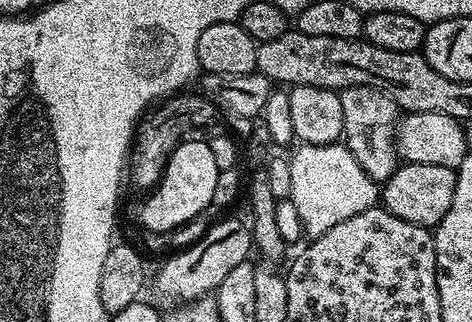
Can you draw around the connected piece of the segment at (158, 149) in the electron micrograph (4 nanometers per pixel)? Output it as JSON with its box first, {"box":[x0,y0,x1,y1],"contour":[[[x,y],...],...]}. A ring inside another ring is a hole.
{"box":[131,94,219,185],"contour":[[[174,94],[164,102],[158,103],[138,123],[131,145],[131,172],[141,184],[156,185],[161,179],[163,162],[168,160],[171,153],[177,148],[182,140],[190,135],[192,128],[201,128],[204,124],[212,122],[219,116],[217,108],[209,99],[201,94],[185,96],[186,94]]]}

